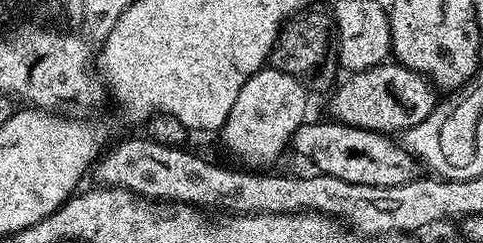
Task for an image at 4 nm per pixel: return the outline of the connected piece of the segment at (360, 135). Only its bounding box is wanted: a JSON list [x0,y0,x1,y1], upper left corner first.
[291,118,422,186]

